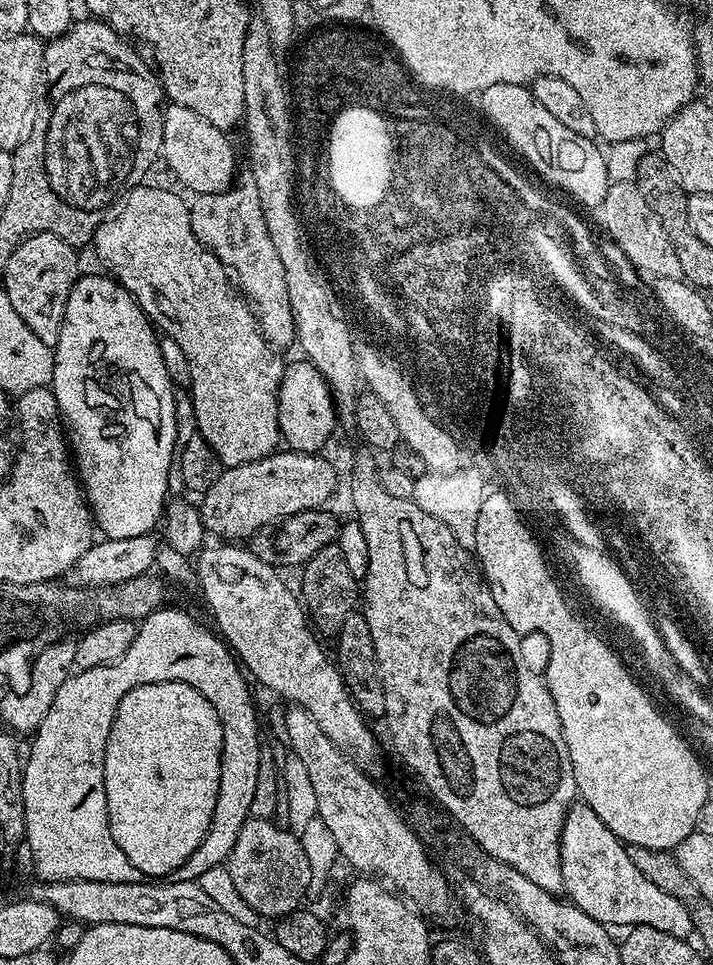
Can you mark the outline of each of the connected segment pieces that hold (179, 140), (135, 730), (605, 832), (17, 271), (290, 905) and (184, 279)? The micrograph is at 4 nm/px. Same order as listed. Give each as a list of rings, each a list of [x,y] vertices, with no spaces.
[[[169,103],[164,108],[164,147],[162,149],[162,160],[168,163],[168,168],[192,191],[192,194],[210,195],[212,193],[224,192],[231,188],[236,179],[236,152],[228,141],[229,133],[223,128],[206,122],[194,110],[186,110],[186,106],[178,106]]]
[[[187,681],[144,683],[142,686],[130,690],[130,693],[122,698],[122,702],[119,703],[118,710],[115,712],[114,722],[111,723],[103,760],[108,821],[114,842],[118,843],[119,848],[126,854],[131,864],[138,867],[143,877],[160,880],[173,875],[178,866],[182,866],[182,863],[186,862],[187,858],[190,858],[190,854],[201,844],[202,838],[208,833],[210,822],[213,820],[214,805],[217,802],[218,790],[221,788],[221,754],[223,752],[220,713],[214,710],[213,704]]]
[[[576,802],[568,809],[560,835],[560,857],[567,899],[600,924],[641,924],[681,938],[693,935],[692,919],[682,901],[654,886],[654,882],[630,862],[624,841],[614,835],[588,804]]]
[[[35,232],[33,236],[25,236],[12,251],[10,262],[6,262],[6,270],[2,274],[2,290],[10,298],[14,310],[18,310],[18,318],[22,318],[22,322],[26,322],[26,326],[30,326],[30,330],[34,330],[34,334],[38,334],[50,349],[55,349],[62,334],[70,290],[82,275],[76,252],[73,245],[54,234]]]
[[[248,819],[242,826],[242,830],[238,830],[238,842],[234,842],[234,850],[230,850],[226,861],[226,867],[230,878],[234,881],[234,887],[238,889],[238,894],[242,894],[242,902],[246,902],[246,906],[250,906],[250,910],[254,910],[261,918],[279,918],[296,911],[305,903],[308,895],[308,887],[310,886],[310,862],[306,862],[306,850],[302,850],[299,835],[288,830],[287,827],[281,826],[275,819]]]
[[[145,182],[139,188],[128,189],[126,193],[128,212],[120,212],[117,216],[110,217],[109,220],[108,217],[101,219],[100,225],[94,233],[96,256],[109,268],[105,269],[111,273],[114,279],[137,300],[140,308],[147,314],[153,325],[163,335],[170,337],[174,342],[178,342],[178,346],[182,346],[182,354],[186,354],[186,362],[190,366],[190,374],[192,375],[190,395],[193,400],[194,418],[196,419],[196,430],[199,437],[209,444],[224,466],[260,460],[263,456],[268,456],[271,452],[277,451],[282,444],[280,423],[278,422],[278,394],[280,393],[280,383],[284,378],[285,361],[280,361],[281,353],[268,343],[267,338],[260,331],[257,313],[253,311],[248,300],[238,291],[229,269],[225,268],[223,262],[211,249],[195,237],[194,230],[191,229],[191,214],[186,200],[184,202],[178,193],[171,192],[168,188],[151,188],[150,184]]]

